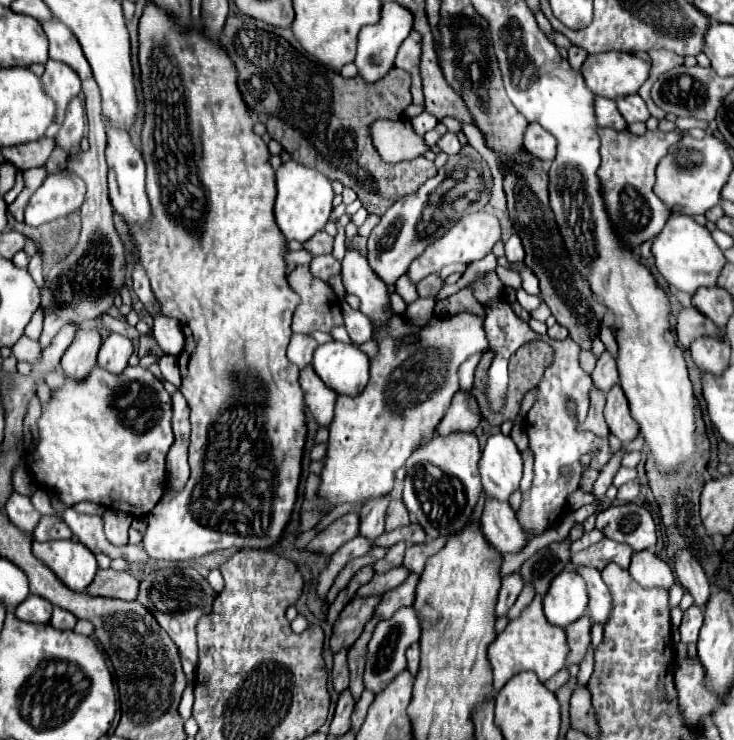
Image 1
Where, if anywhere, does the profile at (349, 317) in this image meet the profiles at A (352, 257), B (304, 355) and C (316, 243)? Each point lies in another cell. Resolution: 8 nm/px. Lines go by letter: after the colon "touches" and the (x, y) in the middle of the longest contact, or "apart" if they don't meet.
A: touches (368, 319)
B: apart
C: apart

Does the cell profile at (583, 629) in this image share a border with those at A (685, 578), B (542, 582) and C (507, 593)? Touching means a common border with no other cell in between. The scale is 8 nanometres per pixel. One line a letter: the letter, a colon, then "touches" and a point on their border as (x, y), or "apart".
A: apart
B: apart
C: apart

